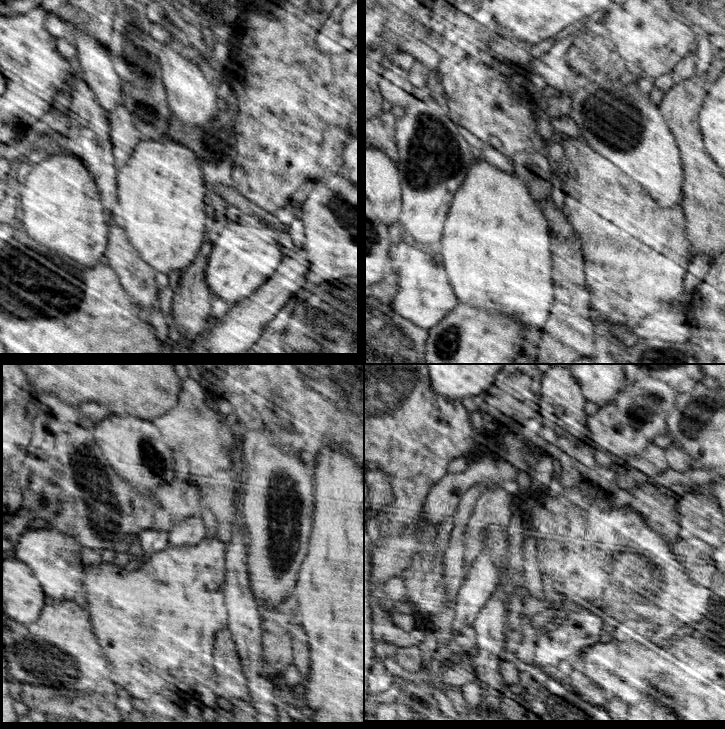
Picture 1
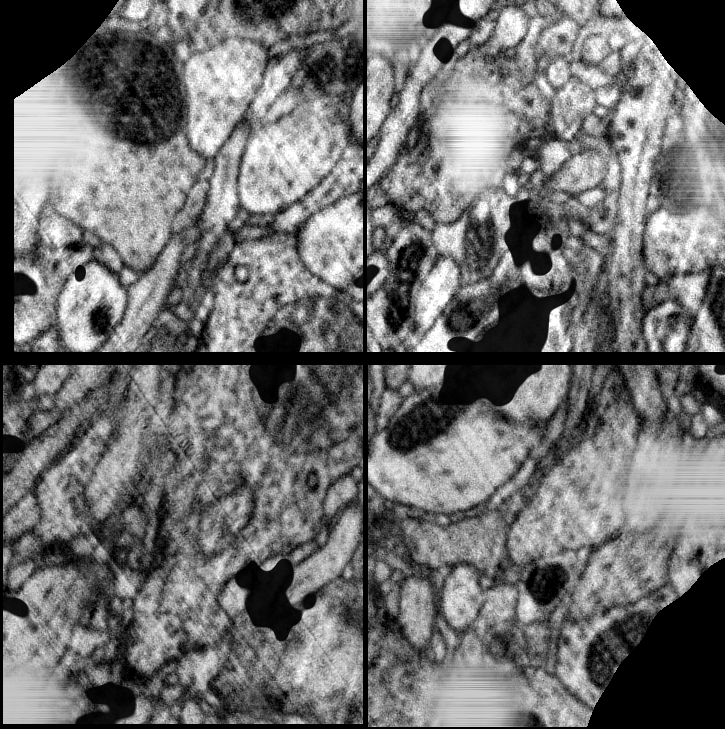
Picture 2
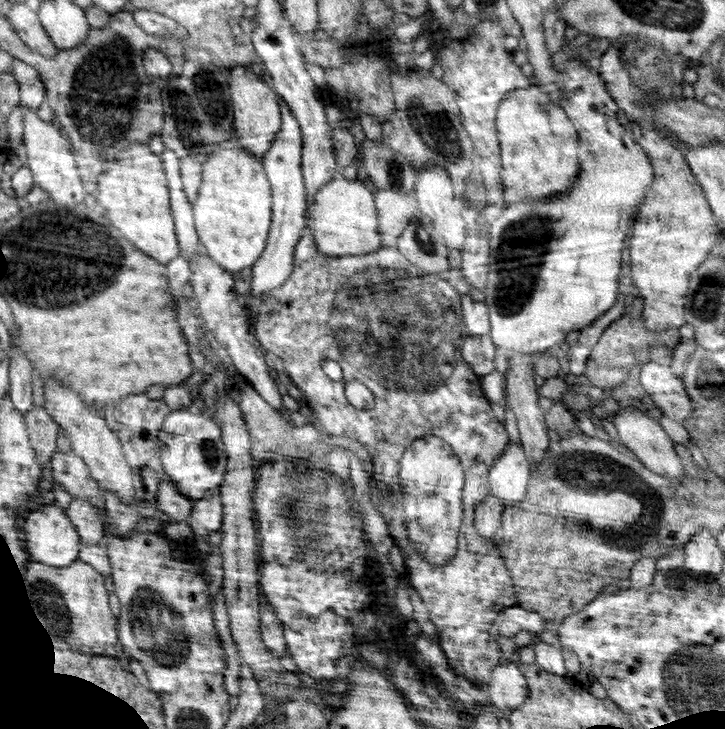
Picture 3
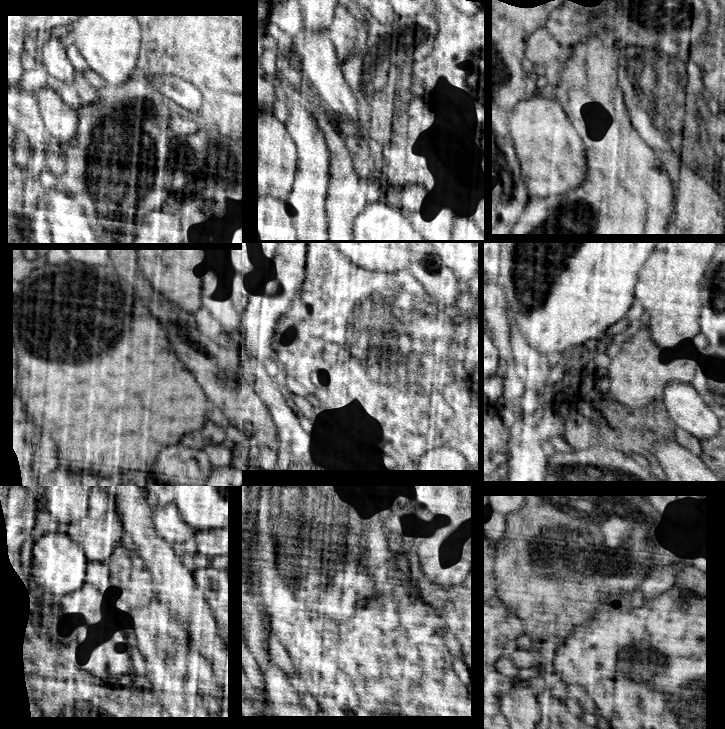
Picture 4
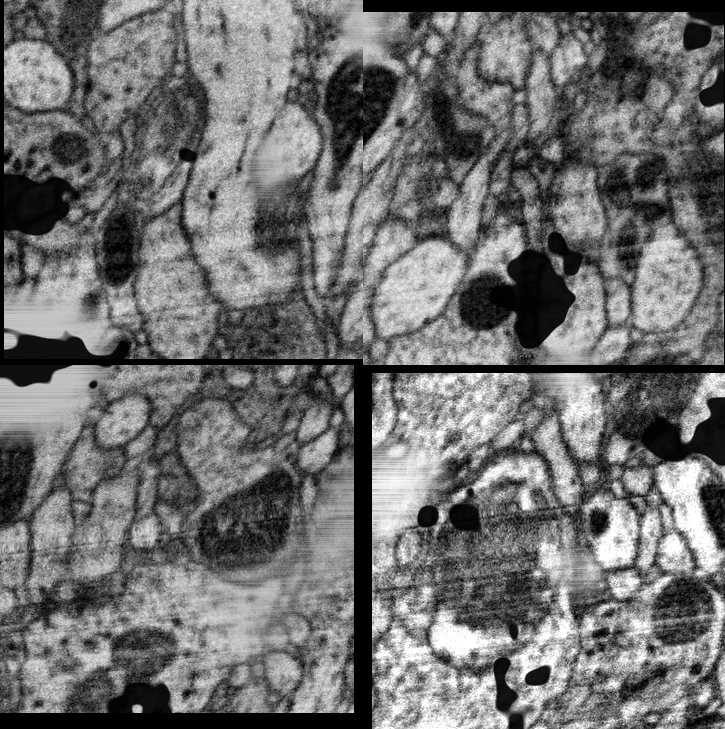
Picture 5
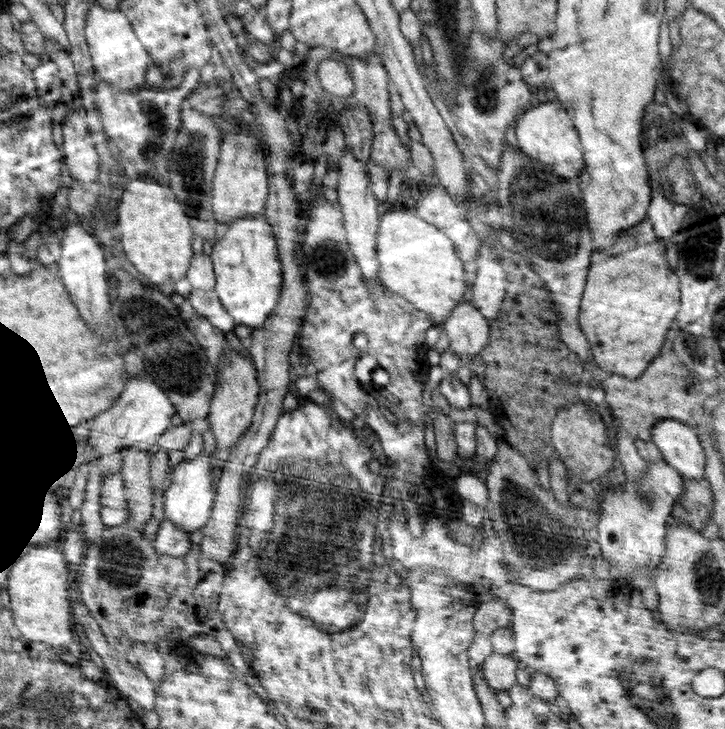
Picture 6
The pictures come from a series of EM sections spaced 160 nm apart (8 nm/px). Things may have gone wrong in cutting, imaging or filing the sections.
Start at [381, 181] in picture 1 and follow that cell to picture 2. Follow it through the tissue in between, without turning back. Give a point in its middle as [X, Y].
[442, 283]

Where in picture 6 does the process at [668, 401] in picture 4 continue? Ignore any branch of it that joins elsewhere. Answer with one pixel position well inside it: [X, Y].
[680, 449]

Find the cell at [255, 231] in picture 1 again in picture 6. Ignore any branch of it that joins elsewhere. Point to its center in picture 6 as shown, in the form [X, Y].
[414, 258]

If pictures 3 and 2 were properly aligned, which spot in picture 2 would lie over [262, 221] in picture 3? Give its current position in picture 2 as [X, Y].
[295, 197]

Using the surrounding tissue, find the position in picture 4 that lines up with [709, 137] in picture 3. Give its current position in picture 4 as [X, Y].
[724, 140]

